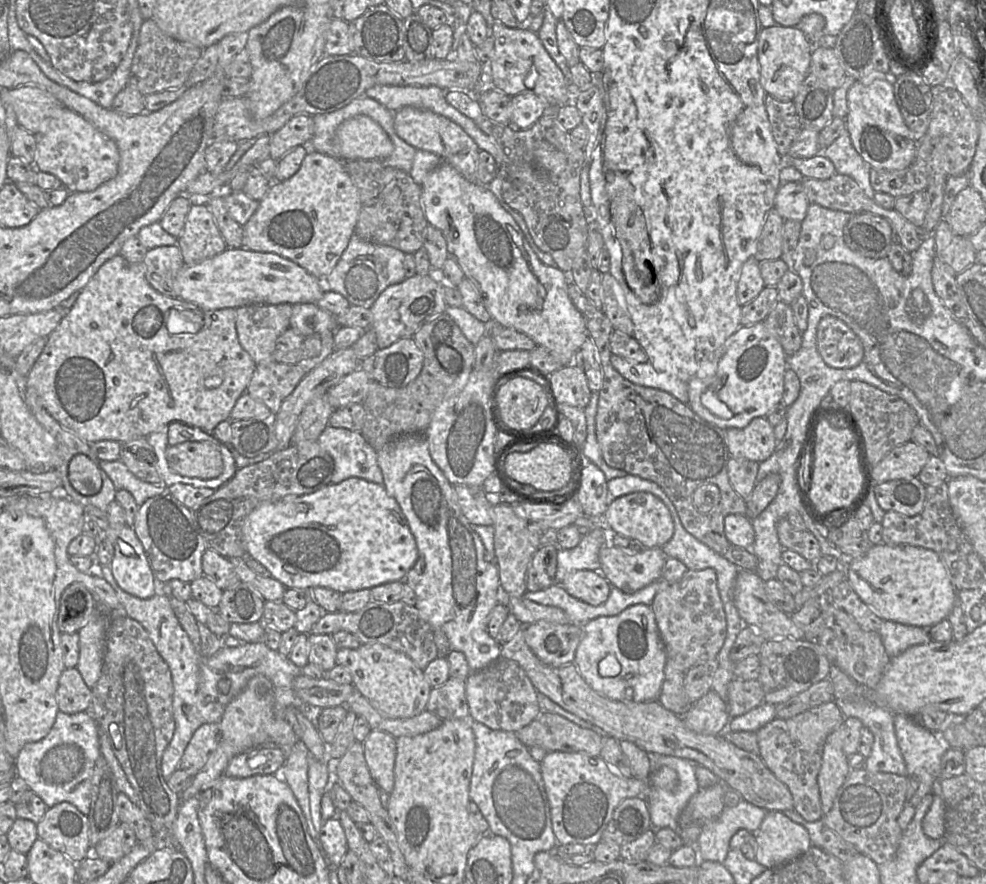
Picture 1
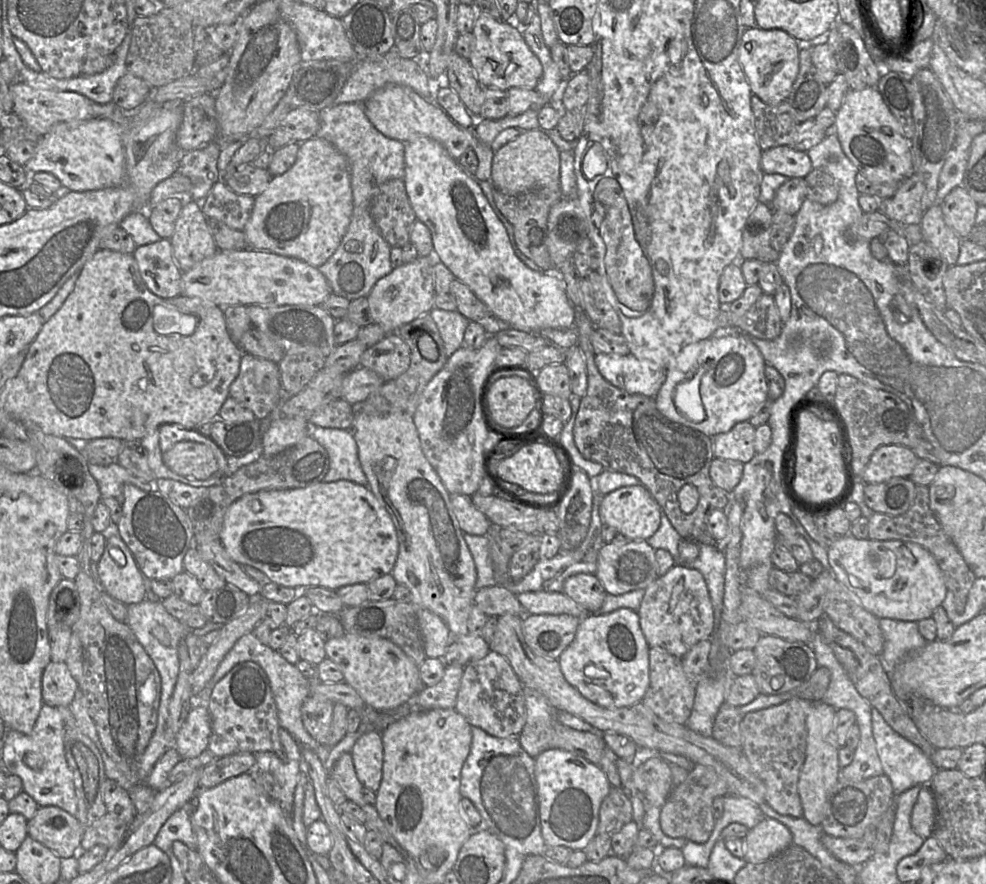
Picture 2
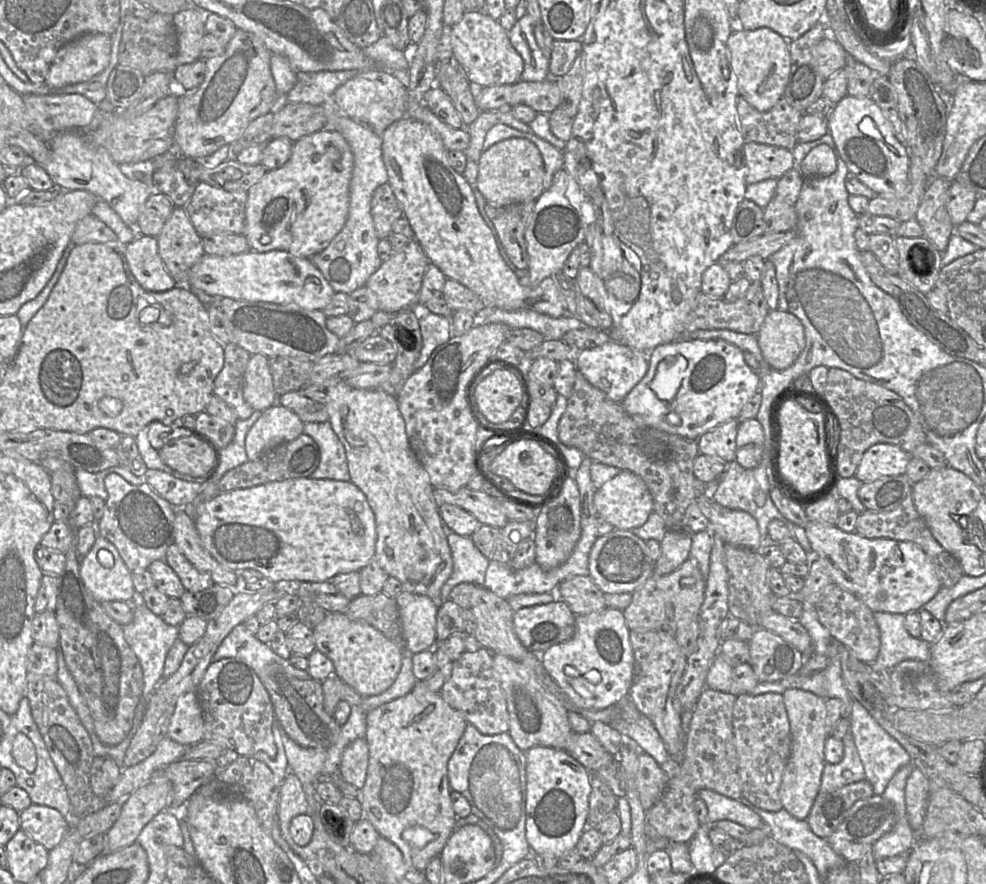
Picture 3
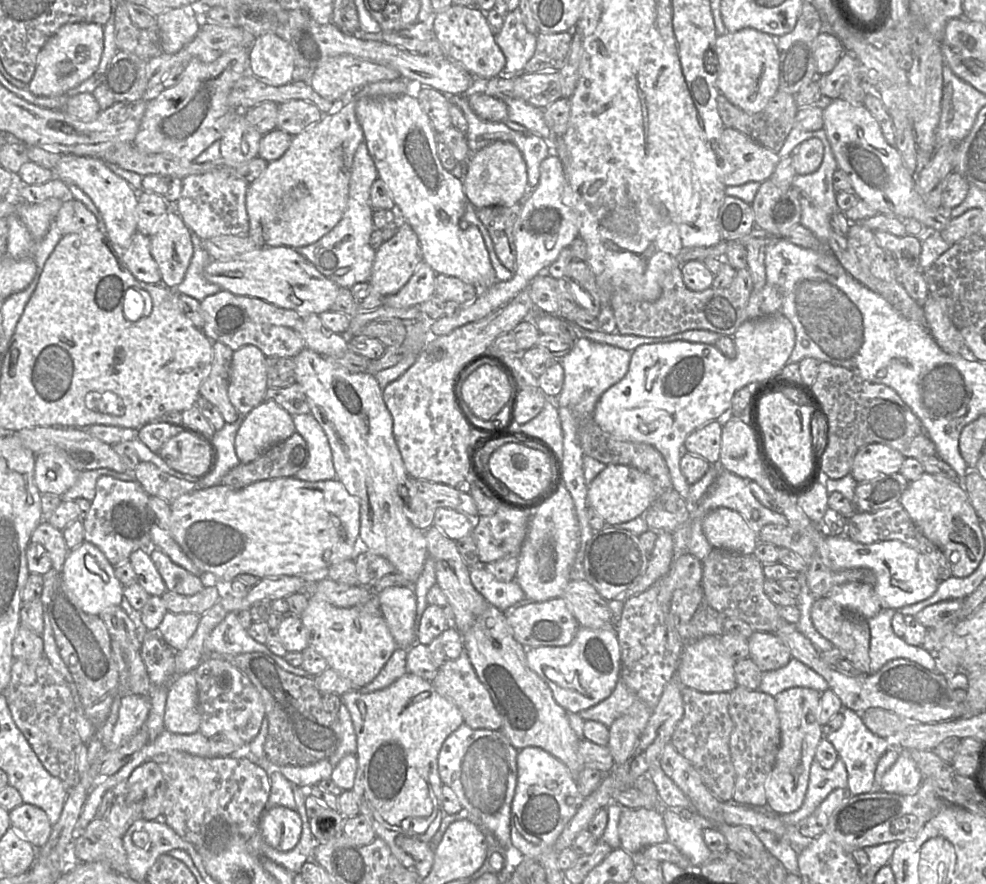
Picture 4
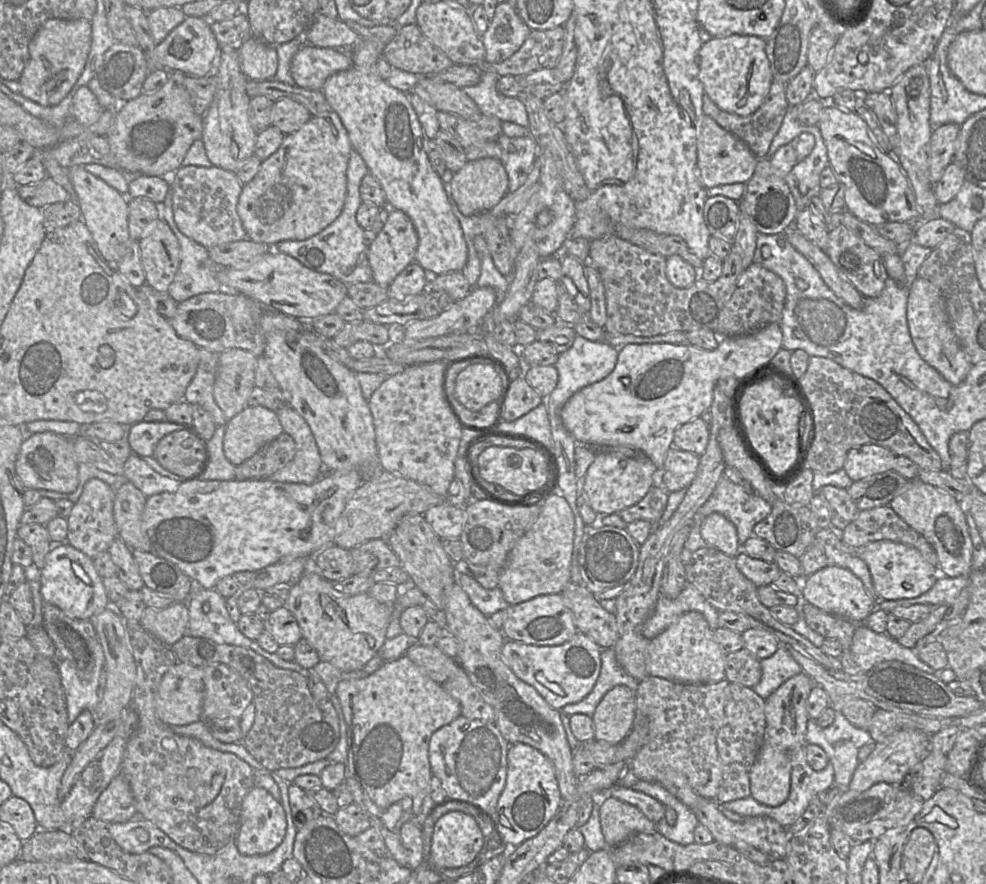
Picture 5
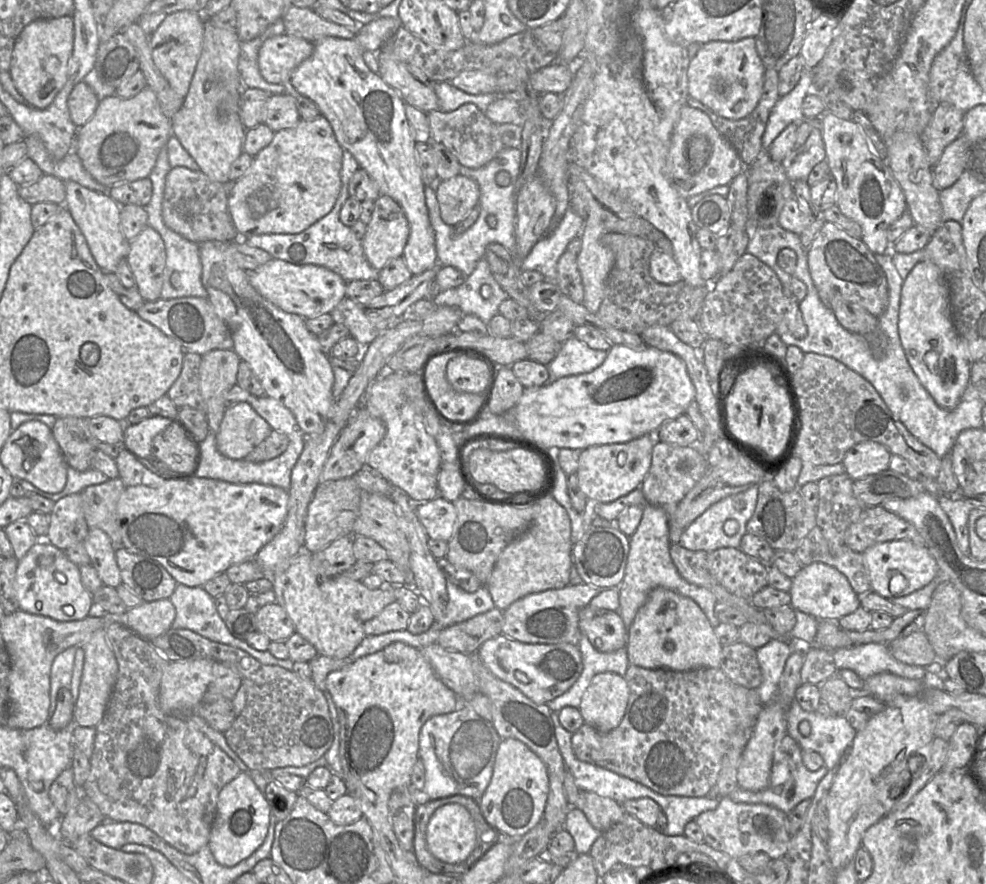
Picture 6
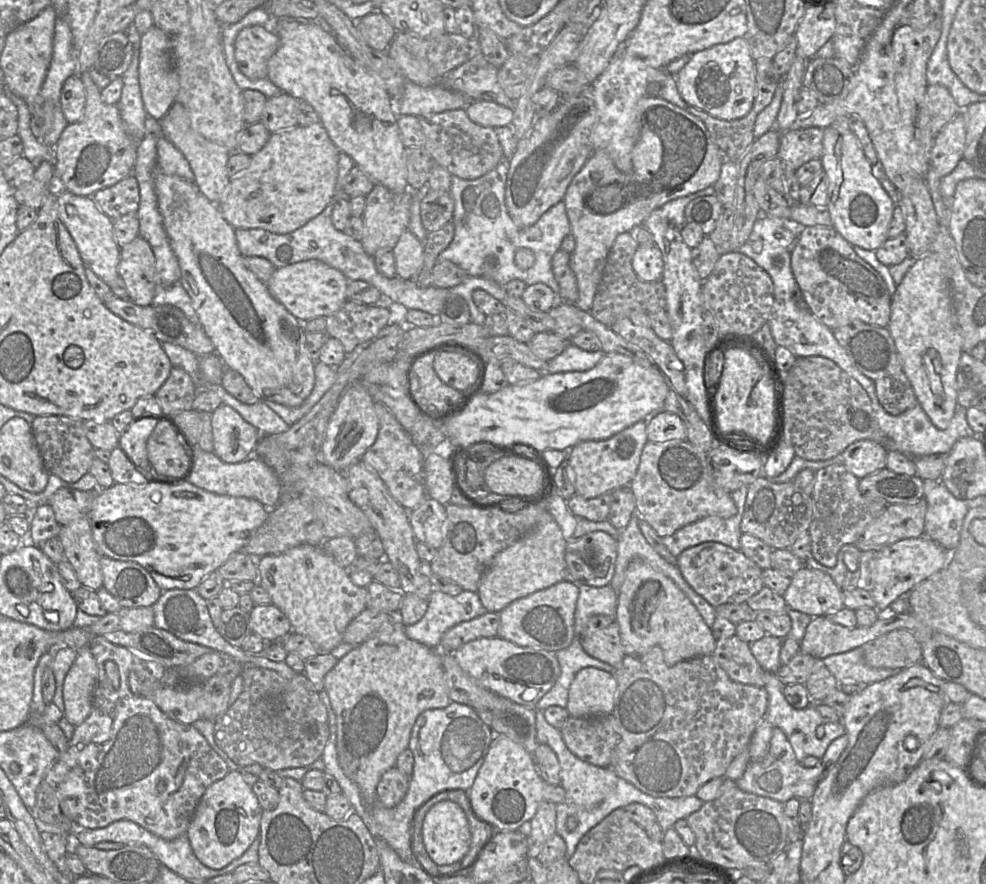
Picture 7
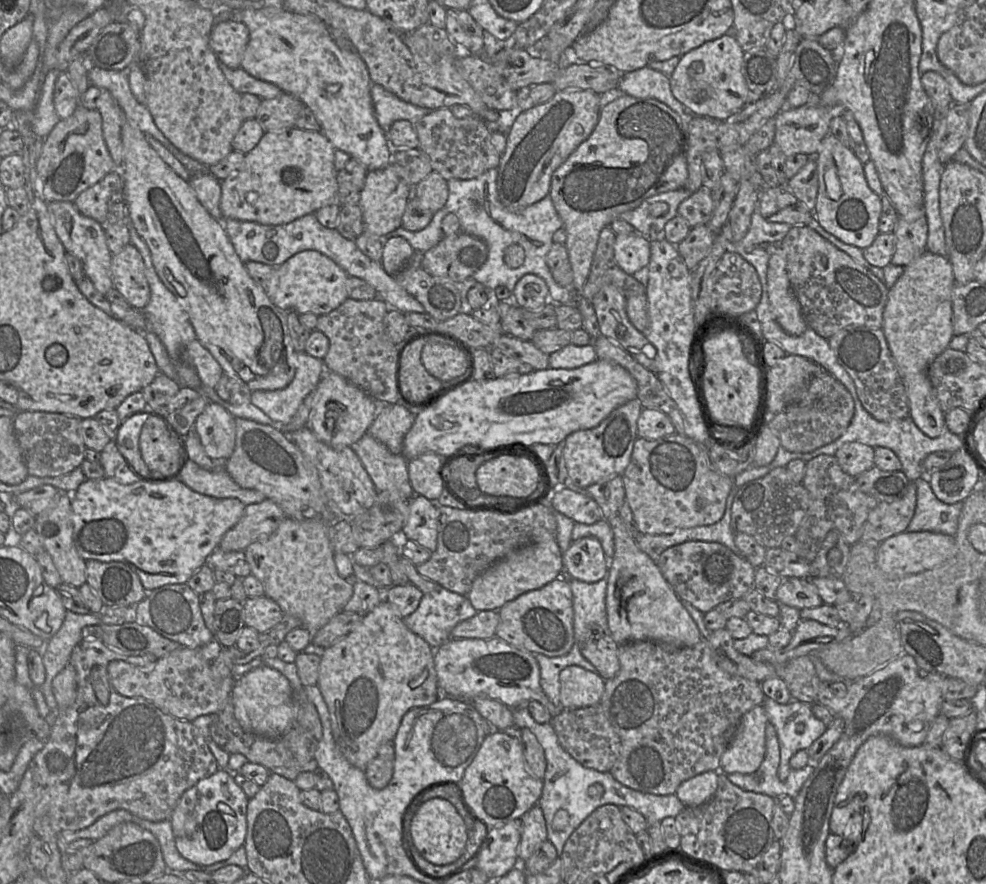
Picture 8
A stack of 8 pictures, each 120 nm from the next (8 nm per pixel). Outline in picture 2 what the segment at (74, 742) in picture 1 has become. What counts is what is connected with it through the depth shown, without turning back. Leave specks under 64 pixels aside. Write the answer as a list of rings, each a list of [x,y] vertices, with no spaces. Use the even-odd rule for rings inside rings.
[[[44,704],[29,735],[14,730],[5,731],[1,766],[7,774],[21,779],[22,791],[33,798],[38,807],[56,806],[78,818],[73,773],[65,758],[63,736],[63,721],[59,710]],[[27,752],[42,755],[43,765],[40,770],[34,771],[24,763],[23,757]]]

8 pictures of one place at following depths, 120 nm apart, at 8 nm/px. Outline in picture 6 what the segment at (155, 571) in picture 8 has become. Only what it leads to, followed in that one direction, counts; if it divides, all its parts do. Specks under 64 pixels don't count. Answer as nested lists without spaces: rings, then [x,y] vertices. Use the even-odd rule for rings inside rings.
[[[194,475],[189,479],[167,479],[156,487],[126,487],[118,500],[115,518],[123,549],[158,562],[178,584],[202,587],[230,566],[255,560],[259,550],[282,529],[288,501],[288,491],[280,487],[259,483],[233,484]]]

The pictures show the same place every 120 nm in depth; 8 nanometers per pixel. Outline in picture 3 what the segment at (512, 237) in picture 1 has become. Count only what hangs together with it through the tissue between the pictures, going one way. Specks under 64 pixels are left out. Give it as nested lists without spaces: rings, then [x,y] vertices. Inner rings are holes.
[[[403,117],[388,126],[381,135],[382,157],[388,174],[388,184],[409,221],[415,240],[421,245],[430,263],[446,276],[469,288],[486,306],[513,311],[530,309],[553,318],[567,314],[565,304],[550,277],[537,286],[521,284],[516,273],[506,263],[499,248],[499,239],[486,213],[480,211],[472,186],[448,162],[447,149],[439,135],[427,124]]]

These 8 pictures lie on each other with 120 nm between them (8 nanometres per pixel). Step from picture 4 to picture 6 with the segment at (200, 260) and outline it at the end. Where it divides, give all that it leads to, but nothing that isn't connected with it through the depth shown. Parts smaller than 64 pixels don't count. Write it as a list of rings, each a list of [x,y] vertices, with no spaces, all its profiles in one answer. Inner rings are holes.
[[[164,147],[160,151],[155,166],[148,177],[152,183],[152,197],[149,203],[144,207],[148,215],[147,226],[157,231],[165,244],[166,264],[160,299],[170,300],[181,297],[207,298],[207,291],[201,281],[202,265],[199,257],[200,244],[189,241],[170,229],[165,224],[162,217],[163,193],[165,189],[166,177],[171,169],[172,168],[168,161],[168,155]]]

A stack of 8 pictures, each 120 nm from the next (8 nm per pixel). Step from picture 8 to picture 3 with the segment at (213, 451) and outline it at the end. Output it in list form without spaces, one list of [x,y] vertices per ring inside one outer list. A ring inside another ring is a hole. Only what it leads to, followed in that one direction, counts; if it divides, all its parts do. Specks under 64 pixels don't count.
[[[276,403],[264,410],[245,437],[248,461],[255,461],[280,444],[303,433],[304,423],[290,409]]]

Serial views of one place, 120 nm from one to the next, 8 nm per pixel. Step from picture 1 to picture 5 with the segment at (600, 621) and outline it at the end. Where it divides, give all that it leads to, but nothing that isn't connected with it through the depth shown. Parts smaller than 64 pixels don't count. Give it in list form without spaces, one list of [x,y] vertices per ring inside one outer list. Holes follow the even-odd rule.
[[[577,632],[571,640],[554,646],[536,646],[507,639],[501,655],[504,663],[519,679],[533,686],[551,707],[561,710],[568,704],[580,702],[592,691],[601,670],[601,650],[590,637]]]

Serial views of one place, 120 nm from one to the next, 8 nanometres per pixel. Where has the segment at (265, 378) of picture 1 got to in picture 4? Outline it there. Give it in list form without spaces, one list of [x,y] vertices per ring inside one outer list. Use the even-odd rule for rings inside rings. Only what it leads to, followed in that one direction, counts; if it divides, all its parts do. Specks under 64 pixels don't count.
[[[213,342],[212,352],[212,365],[208,376],[199,388],[199,394],[219,410],[226,423],[233,423],[240,417],[227,393],[234,351],[223,343]]]

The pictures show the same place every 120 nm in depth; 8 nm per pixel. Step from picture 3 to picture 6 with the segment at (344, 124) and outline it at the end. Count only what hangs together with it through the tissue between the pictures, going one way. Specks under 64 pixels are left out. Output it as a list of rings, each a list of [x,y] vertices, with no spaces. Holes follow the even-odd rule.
[[[344,150],[341,167],[341,190],[333,209],[323,218],[316,221],[306,230],[297,234],[260,234],[239,237],[252,247],[267,251],[275,259],[293,264],[315,264],[328,268],[338,274],[345,282],[352,280],[374,280],[378,278],[376,271],[365,257],[363,246],[351,228],[344,225],[339,213],[344,202],[350,197],[348,185],[353,174],[360,168],[354,156]]]

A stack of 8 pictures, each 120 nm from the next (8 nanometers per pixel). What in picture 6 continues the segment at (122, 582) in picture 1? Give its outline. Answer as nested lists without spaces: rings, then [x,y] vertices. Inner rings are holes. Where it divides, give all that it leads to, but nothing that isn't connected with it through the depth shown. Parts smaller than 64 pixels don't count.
[[[40,540],[18,560],[15,583],[21,611],[58,621],[83,620],[94,603],[92,593],[81,582],[80,567],[63,550],[50,543],[41,543]]]

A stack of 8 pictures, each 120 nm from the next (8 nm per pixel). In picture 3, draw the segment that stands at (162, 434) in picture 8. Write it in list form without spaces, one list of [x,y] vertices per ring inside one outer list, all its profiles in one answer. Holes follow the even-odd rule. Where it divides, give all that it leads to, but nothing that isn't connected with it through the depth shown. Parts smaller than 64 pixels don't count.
[[[193,436],[168,441],[158,454],[171,469],[195,478],[209,477],[217,466],[217,451]]]

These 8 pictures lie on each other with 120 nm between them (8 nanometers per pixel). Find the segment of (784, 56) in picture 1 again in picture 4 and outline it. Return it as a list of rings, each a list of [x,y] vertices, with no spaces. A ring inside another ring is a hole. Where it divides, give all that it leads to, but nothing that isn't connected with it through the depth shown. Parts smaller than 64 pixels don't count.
[[[753,28],[718,35],[714,49],[718,56],[717,86],[732,104],[748,114],[762,111],[779,91],[780,57],[776,38]]]

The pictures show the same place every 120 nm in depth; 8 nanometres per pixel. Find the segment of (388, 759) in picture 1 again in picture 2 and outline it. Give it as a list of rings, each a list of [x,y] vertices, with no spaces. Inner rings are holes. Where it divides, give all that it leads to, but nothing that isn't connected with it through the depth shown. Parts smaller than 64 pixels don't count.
[[[369,731],[361,735],[353,745],[350,754],[359,781],[365,788],[376,791],[382,779],[383,743],[381,731]]]

